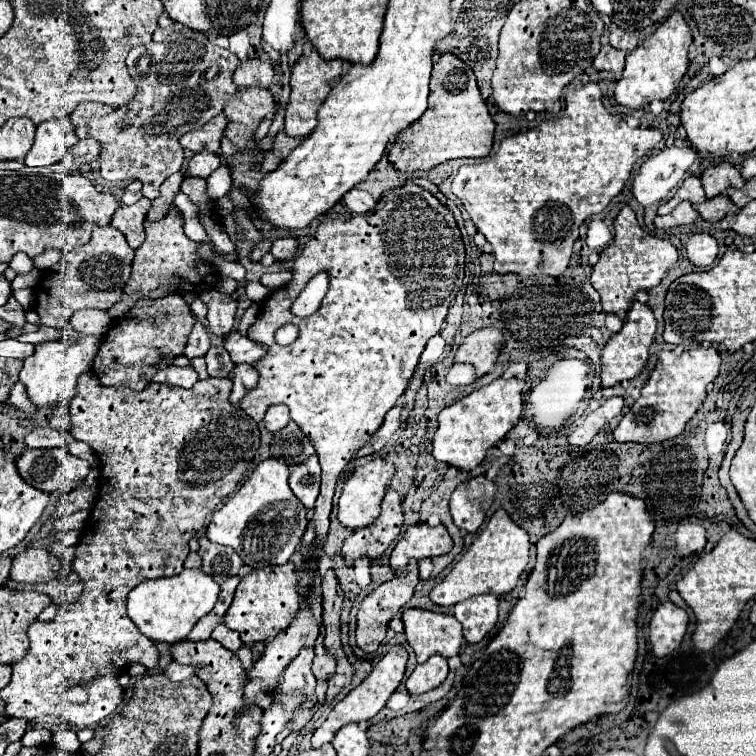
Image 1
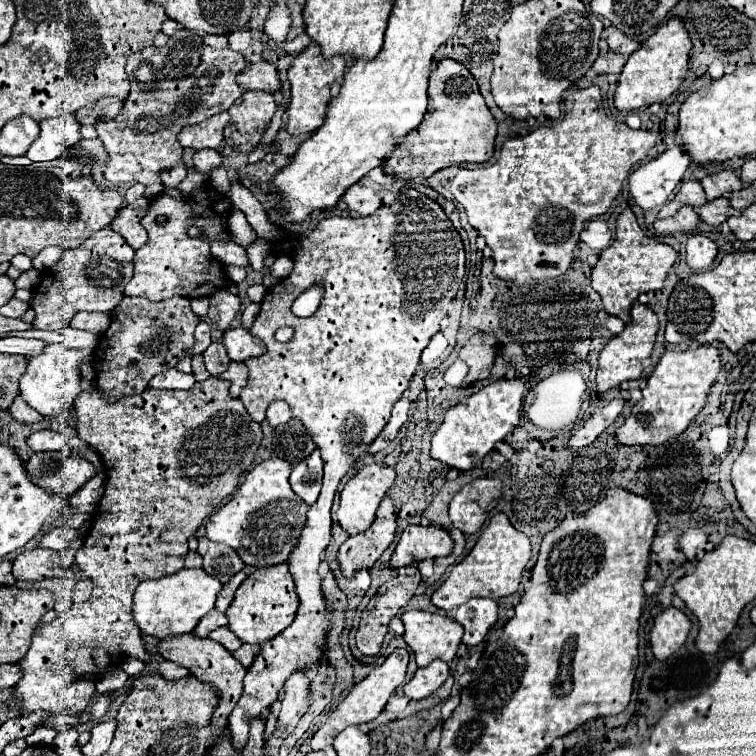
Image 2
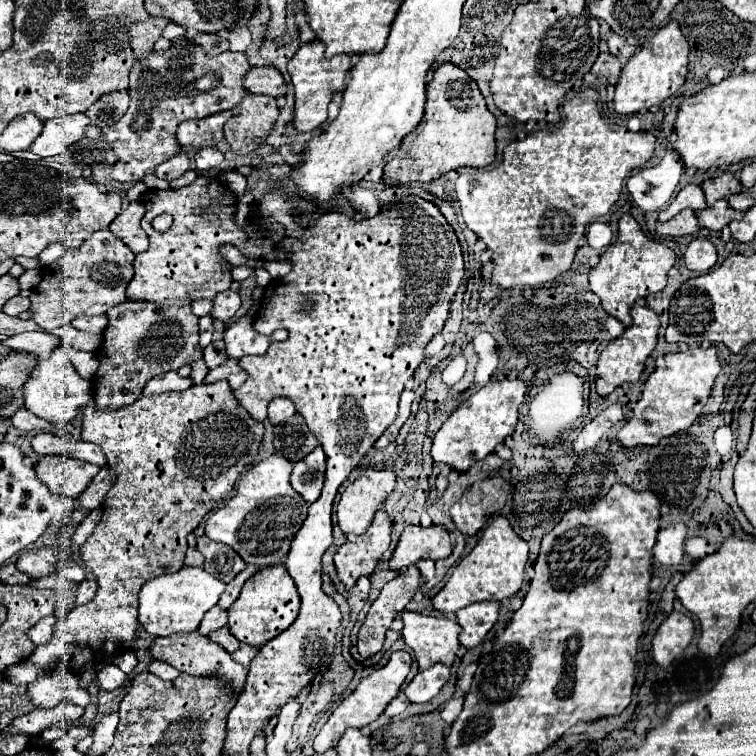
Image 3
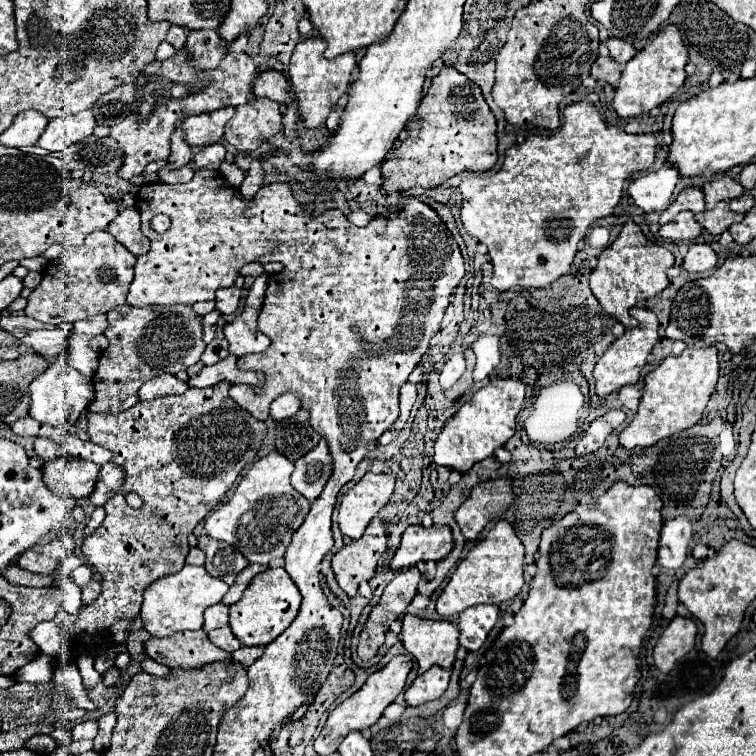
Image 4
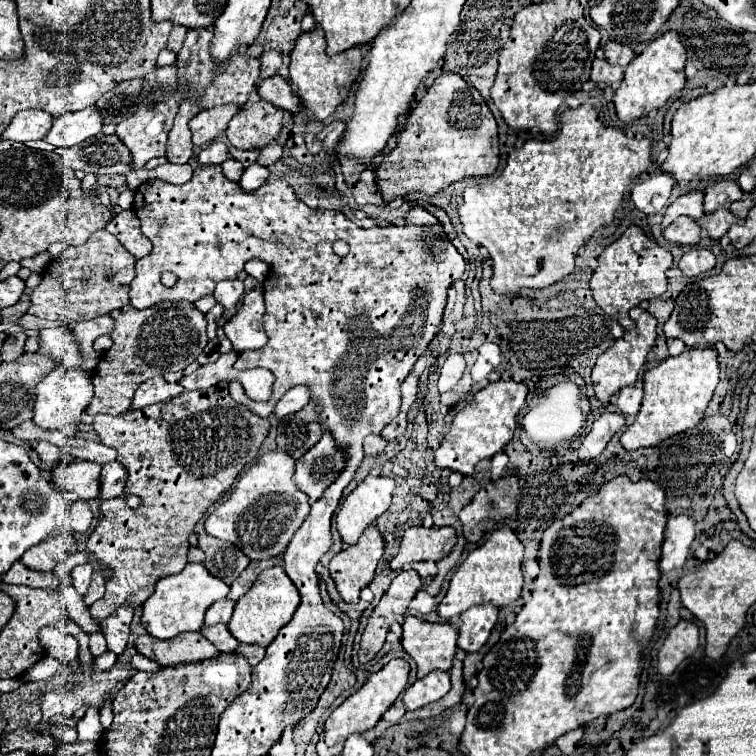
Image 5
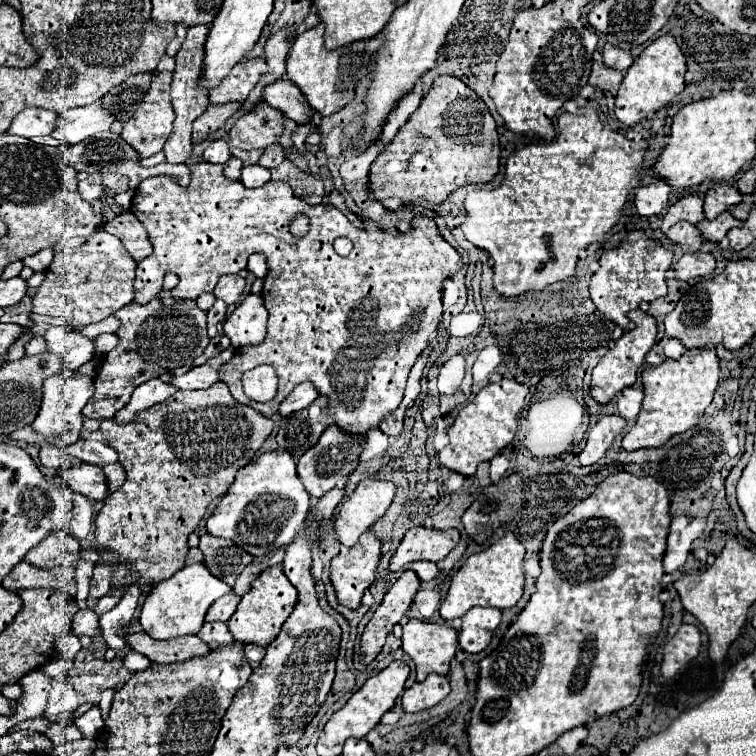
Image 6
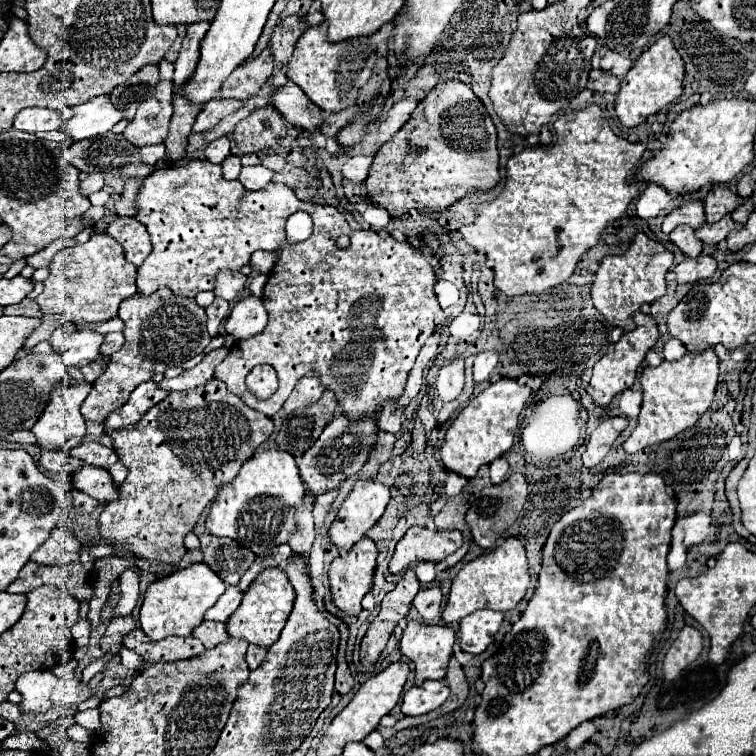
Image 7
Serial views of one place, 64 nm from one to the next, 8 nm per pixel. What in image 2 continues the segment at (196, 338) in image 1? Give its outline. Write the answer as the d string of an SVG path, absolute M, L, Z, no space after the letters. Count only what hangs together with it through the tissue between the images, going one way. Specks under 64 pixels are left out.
M200 322L196 326L194 332L194 346L192 346L192 354L202 354L206 348L210 346L210 324L208 322Z

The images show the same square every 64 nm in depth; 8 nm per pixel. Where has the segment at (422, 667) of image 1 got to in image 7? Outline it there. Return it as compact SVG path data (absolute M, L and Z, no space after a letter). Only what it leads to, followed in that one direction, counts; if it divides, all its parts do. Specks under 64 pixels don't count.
M426 680L422 686L410 688L402 698L402 714L418 716L436 710L450 694L446 680Z

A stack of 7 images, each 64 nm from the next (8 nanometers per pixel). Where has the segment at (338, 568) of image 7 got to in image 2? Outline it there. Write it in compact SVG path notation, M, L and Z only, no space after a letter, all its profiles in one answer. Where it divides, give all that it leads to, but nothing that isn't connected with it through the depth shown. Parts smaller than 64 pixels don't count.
M384 496L372 528L350 536L338 550L338 562L346 578L350 578L360 568L372 568L372 564L382 556L382 552L392 544L398 528L398 514L394 510L392 498Z

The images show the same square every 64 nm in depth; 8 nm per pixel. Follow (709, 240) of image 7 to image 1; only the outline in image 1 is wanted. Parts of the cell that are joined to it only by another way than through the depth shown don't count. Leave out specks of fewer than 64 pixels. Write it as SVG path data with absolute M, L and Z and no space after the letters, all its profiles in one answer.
M720 194L716 198L710 198L710 200L702 202L702 204L694 204L694 208L700 212L700 216L704 220L712 220L712 222L718 222L728 212L736 212L738 210L738 206L728 196L724 196L724 194Z

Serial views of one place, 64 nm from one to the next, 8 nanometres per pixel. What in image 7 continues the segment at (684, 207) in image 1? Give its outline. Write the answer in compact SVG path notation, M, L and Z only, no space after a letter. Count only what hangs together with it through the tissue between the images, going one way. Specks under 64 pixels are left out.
M680 224L676 226L672 232L670 232L670 240L686 254L686 256L698 256L702 252L702 242L696 238L694 230L686 224Z

